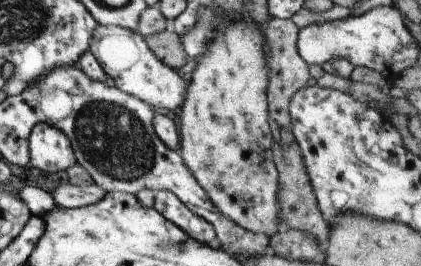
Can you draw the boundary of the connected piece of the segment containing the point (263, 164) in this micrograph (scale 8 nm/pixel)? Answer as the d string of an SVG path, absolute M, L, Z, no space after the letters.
M234 21L230 22L211 38L209 45L205 46L205 53L196 58L197 66L192 72L190 85L186 89L185 101L182 103L180 112L180 148L181 157L185 165L190 169L194 178L199 182L199 185L206 191L210 200L214 203L216 209L219 210L225 217L231 218L237 225L242 226L243 229L256 231L257 233L264 233L272 236L280 230L279 216L281 213L281 206L278 202L278 183L279 174L274 164L273 159L273 138L269 123L269 106L267 103L267 88L269 85L269 68L267 65L266 42L263 33L260 31L261 27L256 23L249 23L248 21Z

